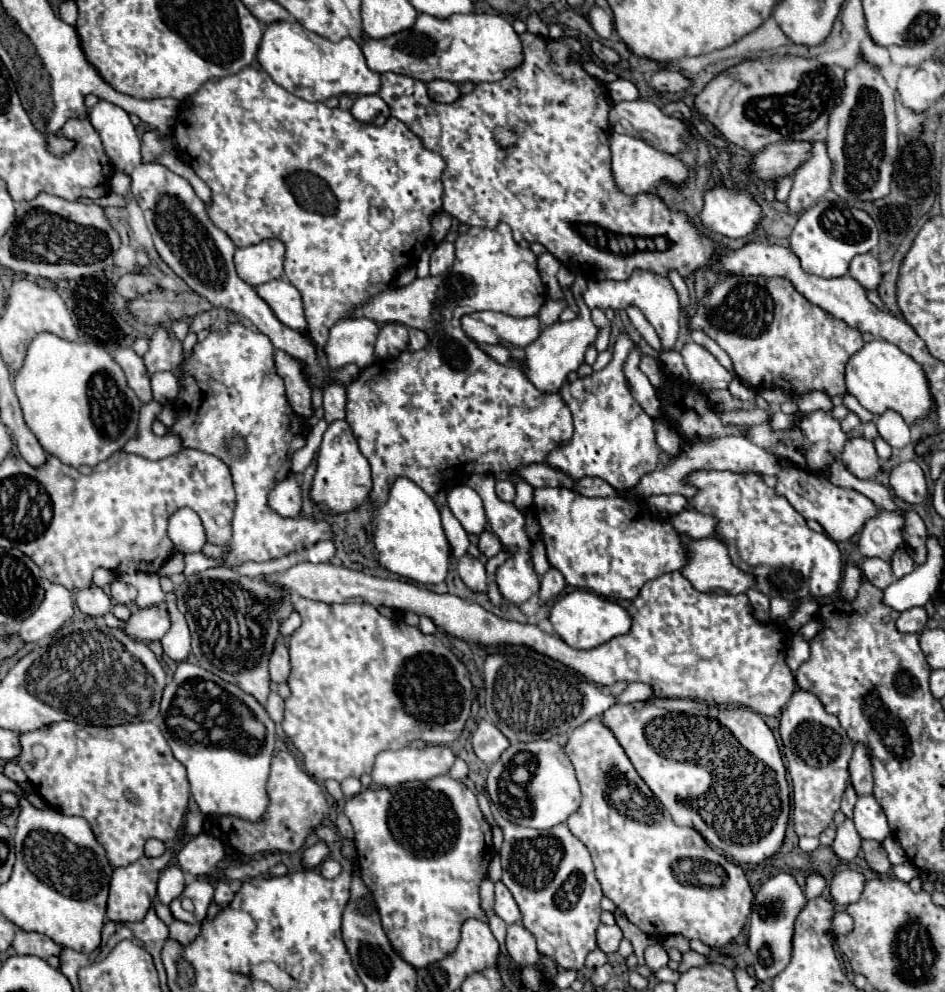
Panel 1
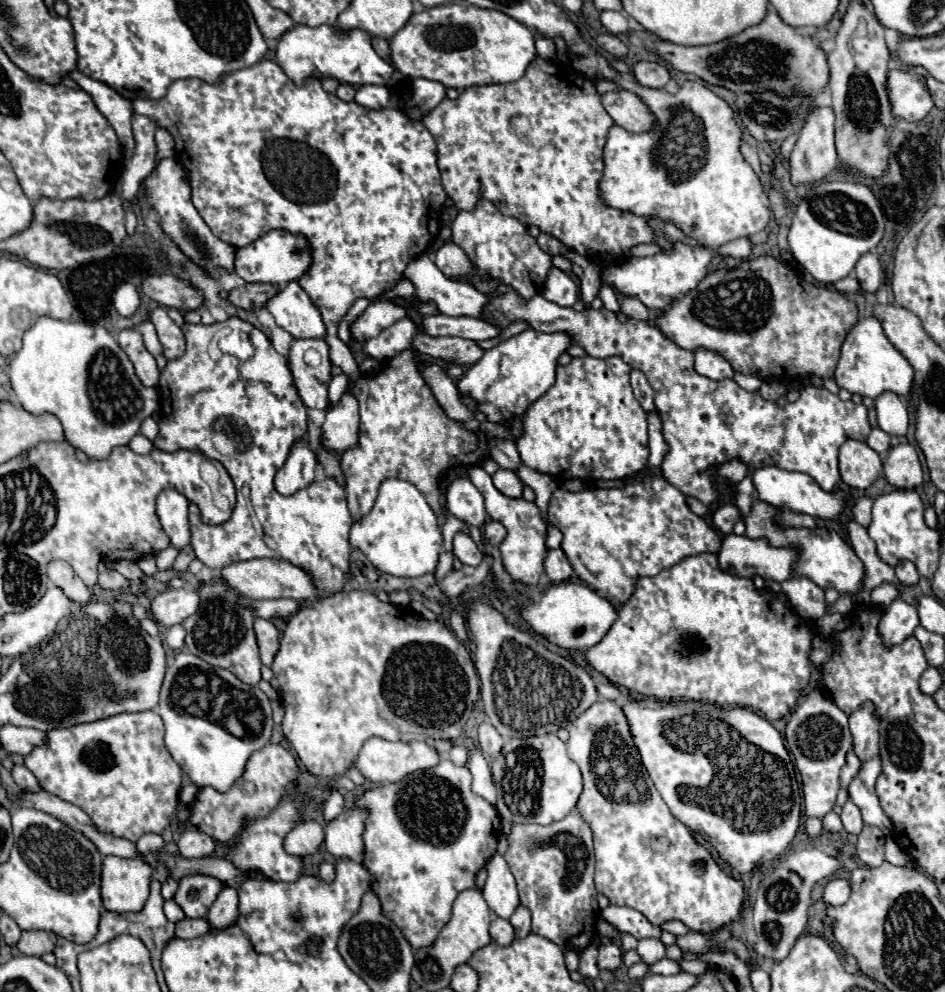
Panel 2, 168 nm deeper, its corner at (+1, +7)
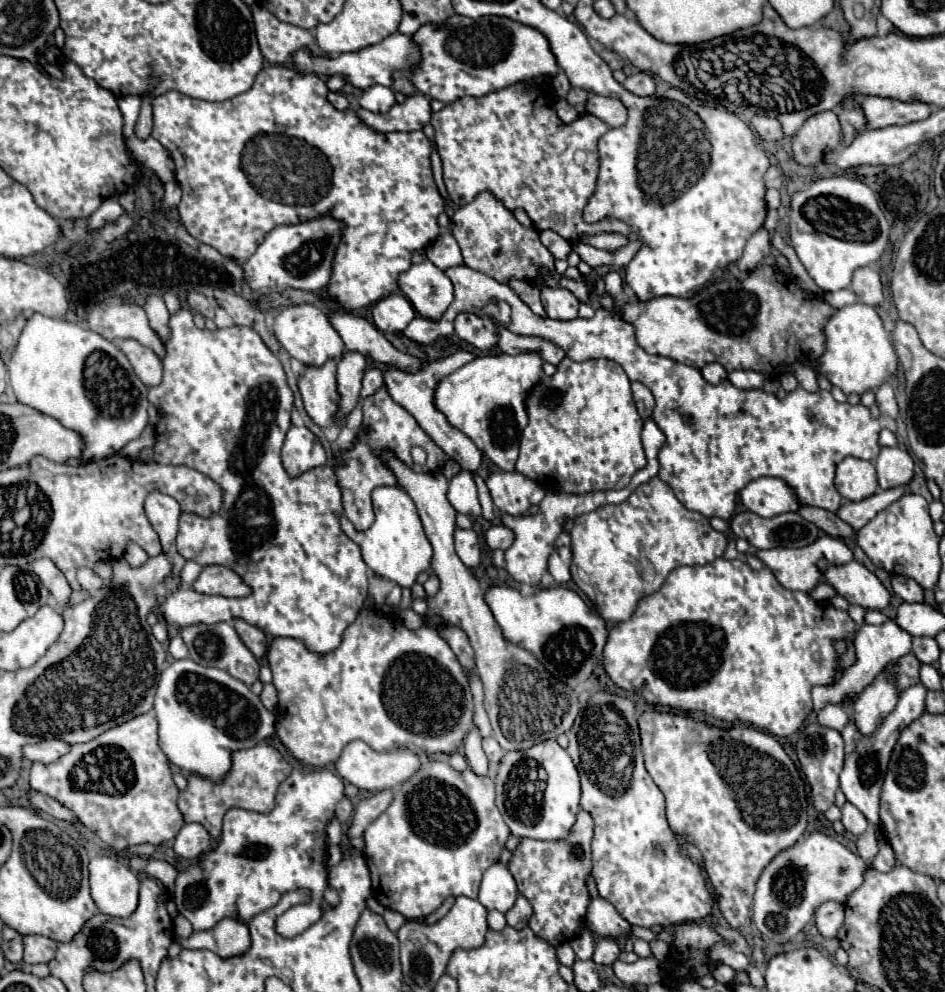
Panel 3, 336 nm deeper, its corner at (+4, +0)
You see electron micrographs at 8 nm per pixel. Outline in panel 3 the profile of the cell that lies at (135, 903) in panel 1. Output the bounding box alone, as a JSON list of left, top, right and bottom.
[89,856,139,918]

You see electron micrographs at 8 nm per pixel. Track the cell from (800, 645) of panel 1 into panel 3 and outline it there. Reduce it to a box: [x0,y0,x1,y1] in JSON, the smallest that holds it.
[813,620,911,710]

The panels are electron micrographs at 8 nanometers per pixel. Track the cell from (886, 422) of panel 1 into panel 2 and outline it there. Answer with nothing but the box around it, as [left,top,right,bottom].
[876,393,908,437]

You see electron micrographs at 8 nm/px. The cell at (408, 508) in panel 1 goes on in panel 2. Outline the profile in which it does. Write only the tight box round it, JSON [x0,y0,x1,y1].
[350,479,442,577]

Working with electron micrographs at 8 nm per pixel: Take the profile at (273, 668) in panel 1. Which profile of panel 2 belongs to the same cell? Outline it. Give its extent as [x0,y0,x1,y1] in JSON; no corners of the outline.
[254,617,280,667]

